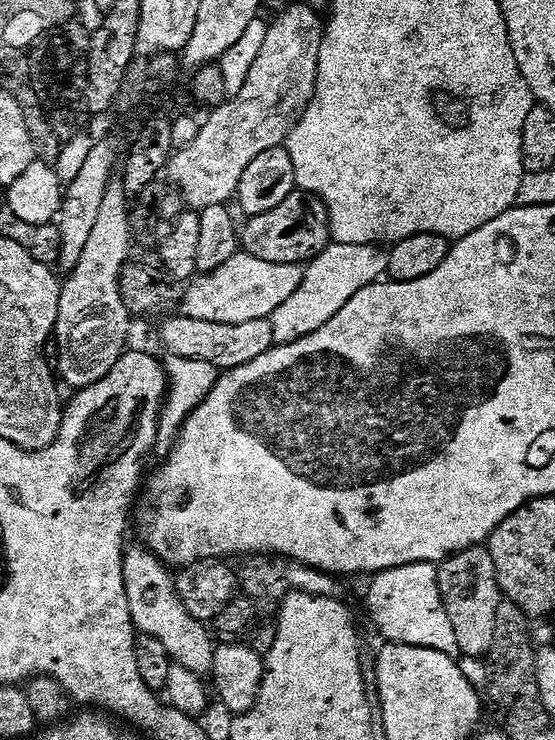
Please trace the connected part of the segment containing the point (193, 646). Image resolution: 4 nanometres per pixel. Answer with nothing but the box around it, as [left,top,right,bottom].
[124,547,217,678]

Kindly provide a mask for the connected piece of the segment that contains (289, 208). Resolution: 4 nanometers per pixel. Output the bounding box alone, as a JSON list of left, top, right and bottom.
[238,190,333,266]

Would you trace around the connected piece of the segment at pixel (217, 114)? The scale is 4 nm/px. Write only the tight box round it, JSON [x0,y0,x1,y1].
[167,2,325,209]

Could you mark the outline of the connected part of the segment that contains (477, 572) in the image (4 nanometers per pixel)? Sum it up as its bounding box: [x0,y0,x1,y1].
[439,546,502,657]

